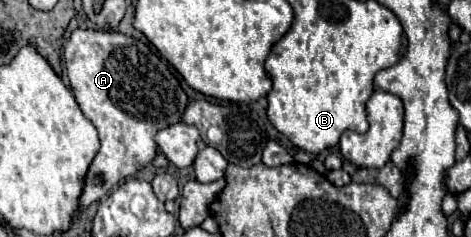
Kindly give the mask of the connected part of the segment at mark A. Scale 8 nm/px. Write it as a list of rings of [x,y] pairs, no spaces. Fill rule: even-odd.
[[[77,28],[65,44],[63,58],[73,96],[81,112],[97,128],[101,140],[101,148],[87,170],[79,196],[79,212],[75,216],[79,218],[93,202],[107,196],[115,184],[137,174],[155,158],[157,144],[153,136],[161,128],[181,122],[187,108],[187,94],[179,84],[177,72],[167,60],[163,62],[159,58],[157,50],[119,32]]]

